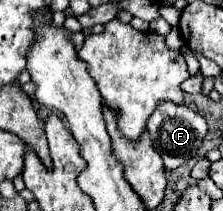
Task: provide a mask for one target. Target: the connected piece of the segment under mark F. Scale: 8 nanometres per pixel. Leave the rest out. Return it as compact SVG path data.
M163 102L151 114L151 118L147 122L147 130L149 130L149 136L155 144L155 150L163 158L165 170L171 172L171 170L187 164L195 156L195 152L201 148L203 138L207 136L207 120L201 114L197 114L195 110L187 108L187 106L177 106L177 104L171 104L171 102Z

